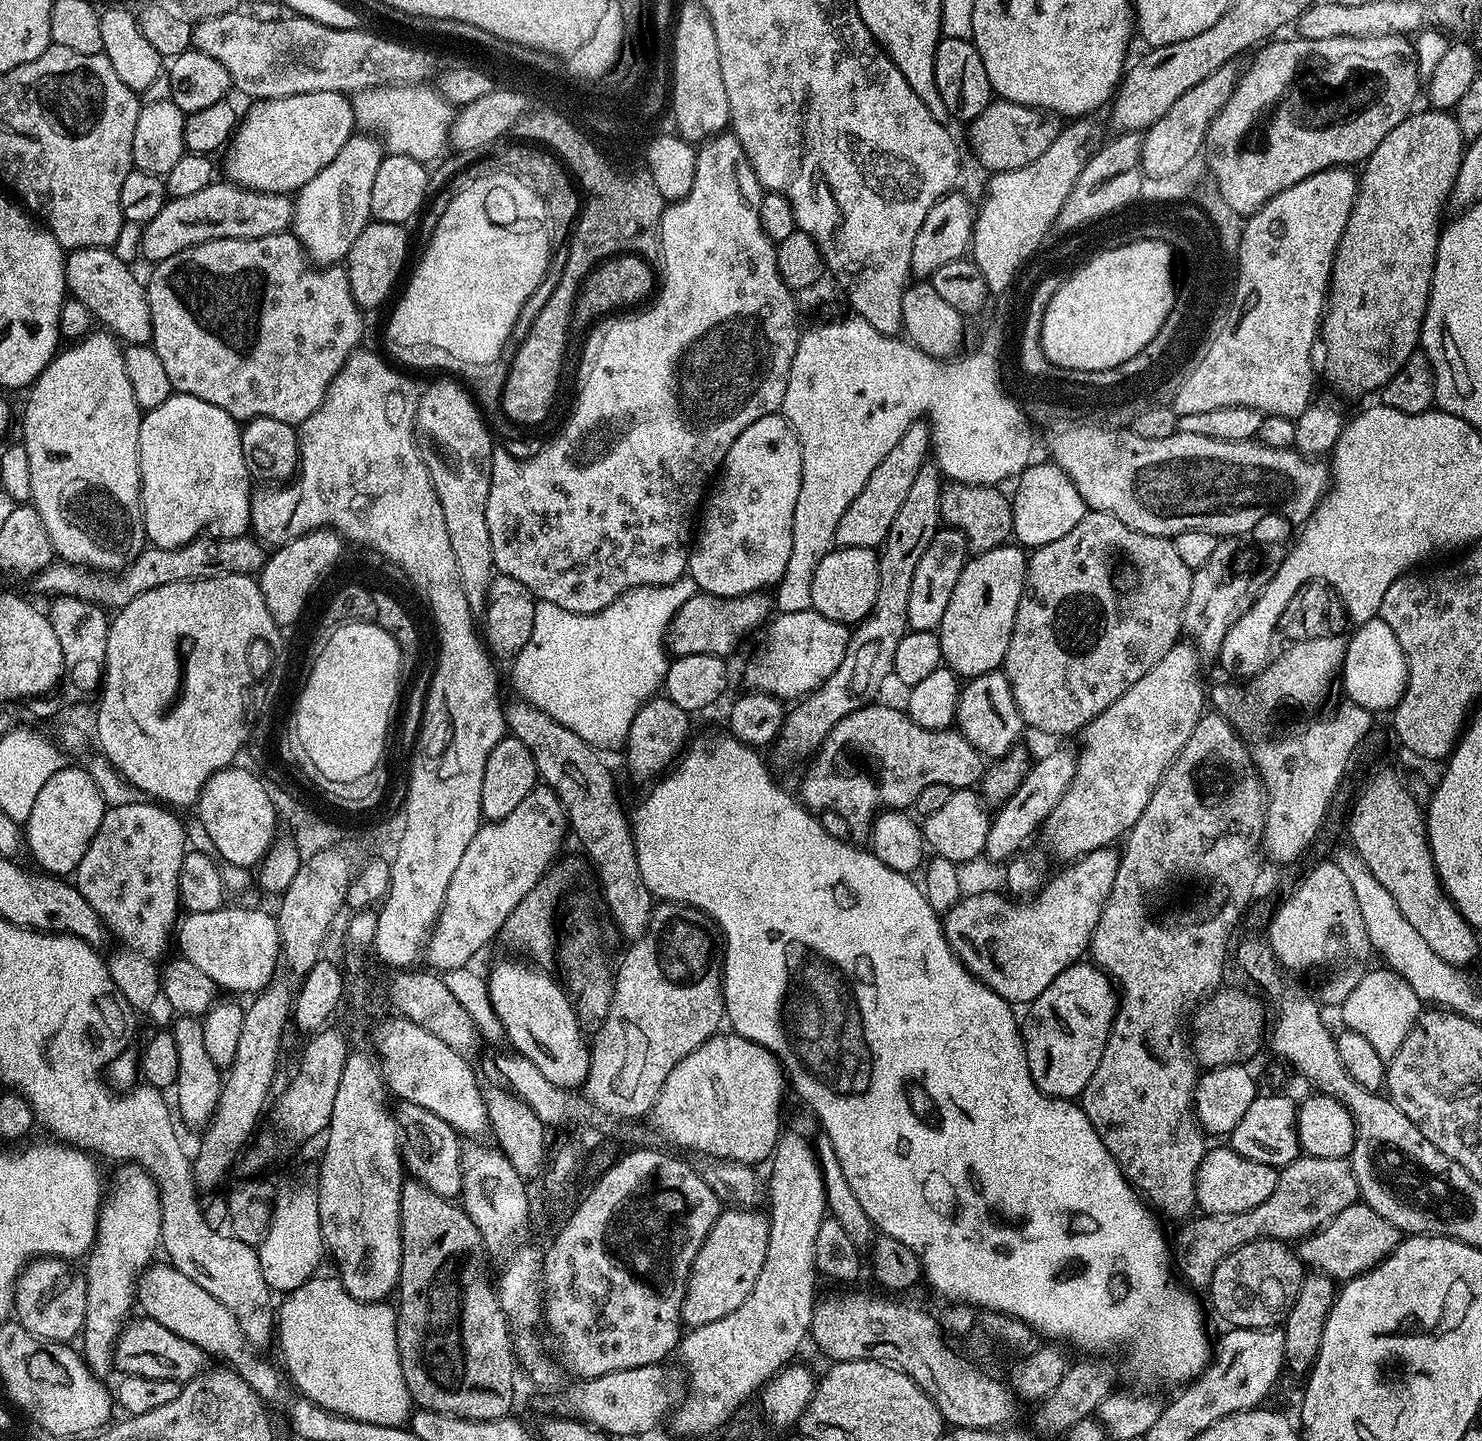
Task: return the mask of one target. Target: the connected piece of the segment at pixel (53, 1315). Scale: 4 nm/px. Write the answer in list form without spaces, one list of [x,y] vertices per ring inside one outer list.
[[[36,1258],[25,1265],[16,1279],[14,1316],[31,1336],[68,1344],[84,1330],[86,1282],[83,1271],[59,1258]]]

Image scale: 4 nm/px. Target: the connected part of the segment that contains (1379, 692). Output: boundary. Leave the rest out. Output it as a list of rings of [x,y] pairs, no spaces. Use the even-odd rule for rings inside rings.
[[[1379,616],[1357,625],[1354,631],[1345,643],[1340,669],[1340,679],[1347,694],[1345,697],[1349,703],[1362,706],[1373,714],[1393,711],[1405,693],[1408,681],[1408,663],[1402,646],[1390,626]]]

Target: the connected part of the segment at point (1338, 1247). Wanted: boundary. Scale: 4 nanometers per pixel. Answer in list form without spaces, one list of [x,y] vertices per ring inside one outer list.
[[[1357,1202],[1346,1206],[1346,1210],[1342,1210],[1342,1214],[1334,1217],[1329,1224],[1299,1241],[1298,1255],[1301,1264],[1313,1273],[1329,1276],[1333,1282],[1347,1282],[1371,1268],[1377,1268],[1397,1248],[1401,1239],[1402,1233],[1386,1222],[1382,1214],[1368,1204]]]

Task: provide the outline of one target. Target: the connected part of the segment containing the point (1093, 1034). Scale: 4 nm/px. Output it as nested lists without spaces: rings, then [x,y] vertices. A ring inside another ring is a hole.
[[[1090,962],[1072,964],[1062,974],[1058,974],[1050,986],[1032,1001],[1027,1009],[1028,1016],[1021,1025],[1021,1036],[1030,1076],[1040,1092],[1056,1099],[1071,1100],[1077,1099],[1084,1092],[1086,1084],[1101,1062],[1118,1004],[1118,994],[1111,977]]]

